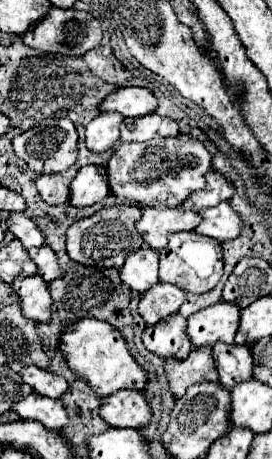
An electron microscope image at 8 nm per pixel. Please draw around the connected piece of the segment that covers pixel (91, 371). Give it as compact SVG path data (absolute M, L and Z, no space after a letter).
M83 318L71 330L63 332L59 338L59 350L63 352L73 374L77 374L83 382L87 382L89 388L95 394L99 394L99 398L105 398L125 388L143 390L147 382L147 372L129 354L121 332L97 318Z

